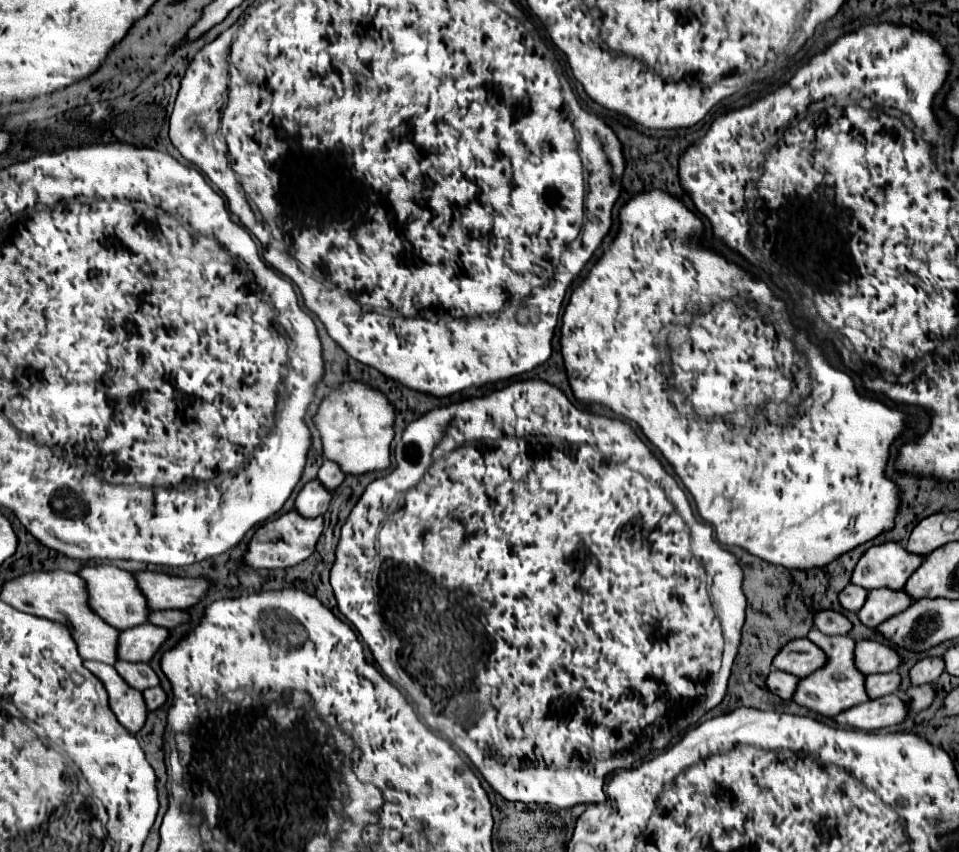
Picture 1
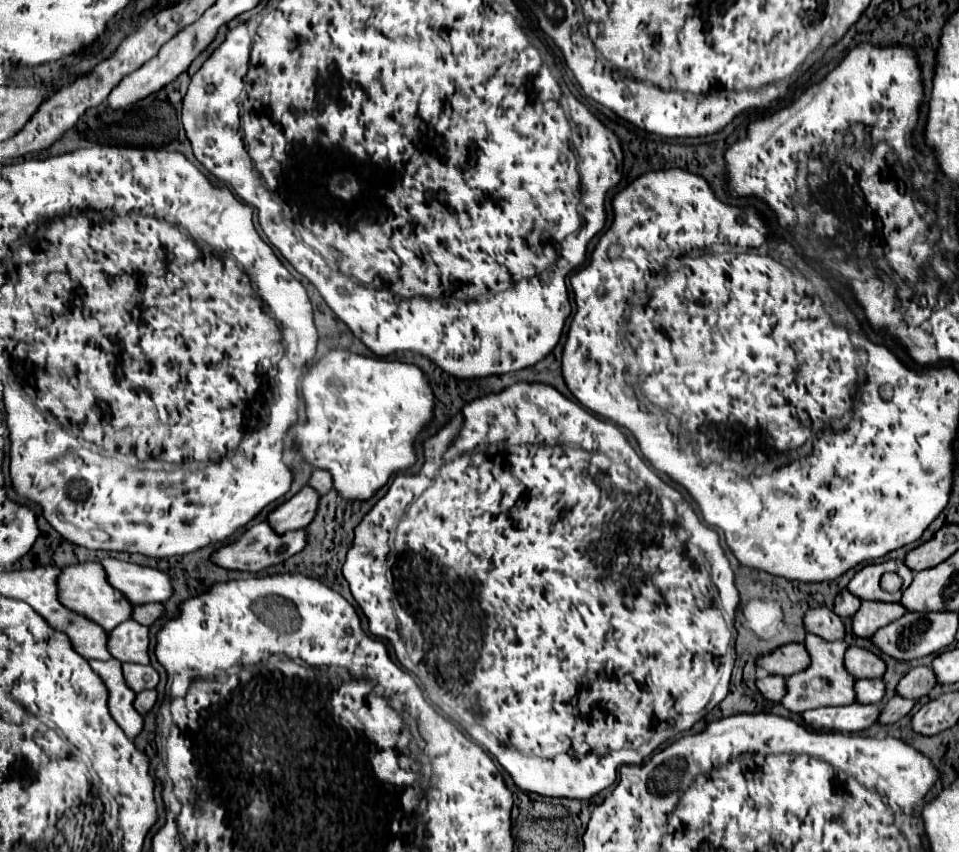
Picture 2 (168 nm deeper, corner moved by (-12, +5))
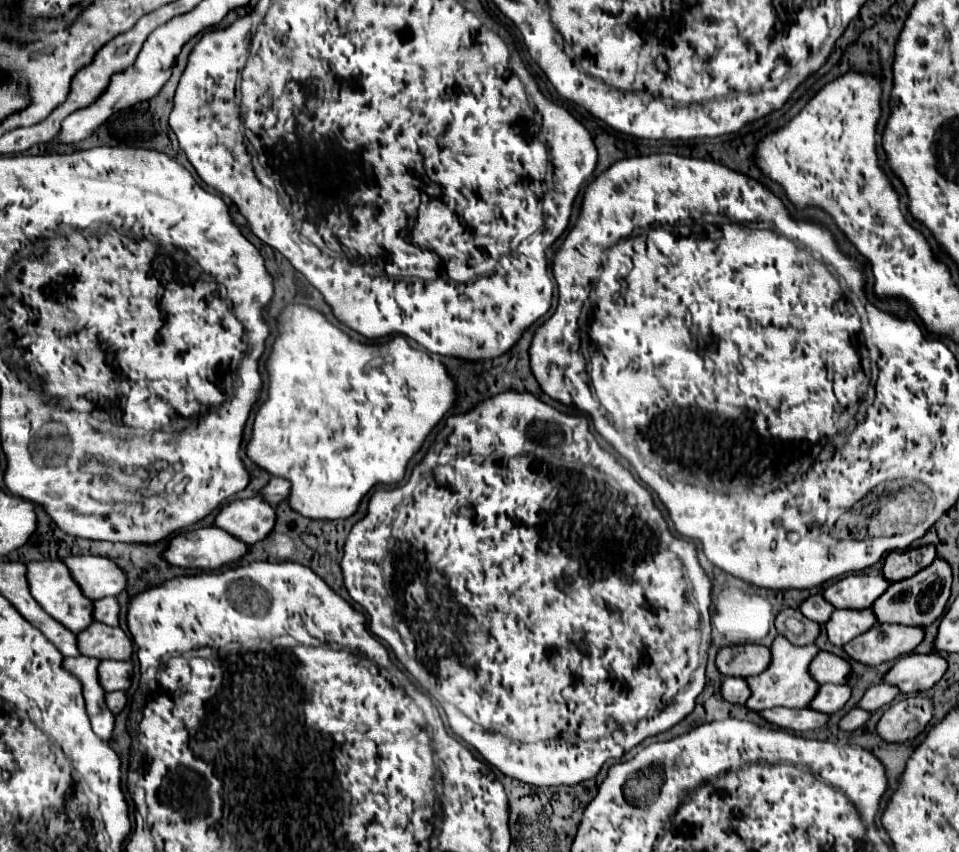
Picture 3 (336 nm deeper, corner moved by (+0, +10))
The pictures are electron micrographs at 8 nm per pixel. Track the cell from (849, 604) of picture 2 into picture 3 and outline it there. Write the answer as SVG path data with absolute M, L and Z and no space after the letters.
M816 594L816 596L810 596L800 606L800 610L802 610L802 614L806 614L806 618L810 618L810 620L814 620L814 622L818 622L818 624L824 626L830 620L830 616L832 616L832 612L836 608L830 602L826 602L822 594Z

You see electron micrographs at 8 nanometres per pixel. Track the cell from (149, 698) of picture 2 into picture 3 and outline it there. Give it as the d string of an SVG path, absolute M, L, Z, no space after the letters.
M112 692L106 696L106 702L108 702L108 708L114 712L114 714L120 714L126 706L126 694L124 692Z

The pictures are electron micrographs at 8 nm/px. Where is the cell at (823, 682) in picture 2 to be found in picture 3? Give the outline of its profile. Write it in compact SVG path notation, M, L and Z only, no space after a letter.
M776 636L770 650L774 652L774 664L770 664L770 668L766 668L766 672L746 678L746 682L750 684L750 690L752 690L752 696L746 702L746 706L752 710L766 710L766 708L776 708L776 706L784 706L784 708L808 706L820 688L820 684L812 678L812 674L808 670L820 648L816 644L794 646L788 642L786 636Z

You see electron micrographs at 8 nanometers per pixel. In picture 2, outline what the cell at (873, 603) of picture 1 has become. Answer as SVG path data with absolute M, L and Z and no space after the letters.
M864 601L852 617L852 633L856 637L872 637L880 627L902 617L906 609L900 603Z

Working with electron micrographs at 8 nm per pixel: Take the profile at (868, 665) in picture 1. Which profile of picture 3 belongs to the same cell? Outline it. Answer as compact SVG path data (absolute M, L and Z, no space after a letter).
M818 652L810 664L810 674L818 684L846 684L850 678L850 664L832 652Z

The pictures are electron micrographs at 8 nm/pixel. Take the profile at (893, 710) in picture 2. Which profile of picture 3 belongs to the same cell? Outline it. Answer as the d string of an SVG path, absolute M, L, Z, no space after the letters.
M852 708L852 710L850 710L850 712L840 720L840 728L842 728L842 730L852 732L852 730L860 728L862 724L866 724L866 722L870 720L870 716L872 716L872 712L868 712L868 710Z

